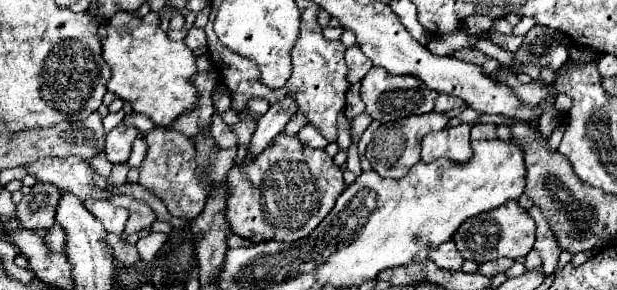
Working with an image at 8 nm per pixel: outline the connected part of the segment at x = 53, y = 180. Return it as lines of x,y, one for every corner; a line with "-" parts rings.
70,156
68,160
38,160
36,164
26,164
24,170
36,178
36,182
48,182
56,188
68,188
82,202
88,198
108,200
112,192
98,190
92,180
92,168
88,162

